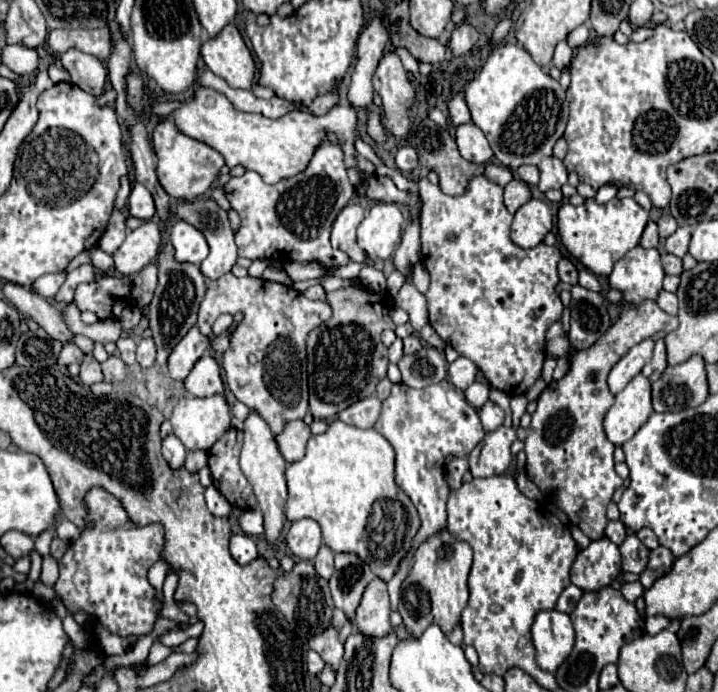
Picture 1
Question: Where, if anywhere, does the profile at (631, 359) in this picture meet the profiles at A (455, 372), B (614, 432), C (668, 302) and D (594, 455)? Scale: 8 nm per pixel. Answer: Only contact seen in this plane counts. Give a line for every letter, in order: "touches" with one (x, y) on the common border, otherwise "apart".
A: apart
B: touches (628, 383)
C: apart
D: touches (620, 359)

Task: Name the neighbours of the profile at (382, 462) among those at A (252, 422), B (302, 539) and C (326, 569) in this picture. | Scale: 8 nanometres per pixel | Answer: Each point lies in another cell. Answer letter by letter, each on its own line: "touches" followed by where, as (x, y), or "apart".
A: touches (287, 494)
B: touches (316, 523)
C: touches (329, 548)

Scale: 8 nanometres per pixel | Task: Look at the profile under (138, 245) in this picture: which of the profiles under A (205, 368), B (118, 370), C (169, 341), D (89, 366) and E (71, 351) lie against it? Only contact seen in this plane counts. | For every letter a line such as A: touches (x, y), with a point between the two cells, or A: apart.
A: apart
B: apart
C: touches (159, 251)
D: apart
E: apart

